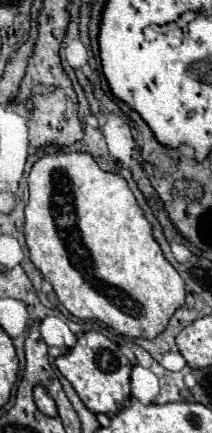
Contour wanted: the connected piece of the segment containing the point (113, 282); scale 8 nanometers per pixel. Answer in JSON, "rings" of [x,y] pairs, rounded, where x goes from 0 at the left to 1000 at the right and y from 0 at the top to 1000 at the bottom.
{"rings":[[[264,351],[264,356],[208,356],[142,393],[132,406],[132,430],[142,430],[142,462],[123,471],[123,517],[113,517],[113,540],[123,540],[123,564],[132,564],[132,582],[142,582],[142,600],[160,605],[160,614],[198,628],[208,647],[226,647],[274,684],[274,693],[292,697],[292,707],[358,734],[377,739],[415,739],[443,734],[500,753],[533,758],[557,771],[613,776],[613,781],[736,781],[755,767],[774,767],[774,758],[792,753],[792,739],[811,734],[811,725],[868,707],[868,647],[849,642],[849,633],[830,628],[830,619],[774,596],[755,564],[726,554],[717,545],[717,522],[679,499],[679,485],[651,476],[632,443],[613,439],[604,420],[528,397],[491,397],[453,370],[415,356],[415,351]]]}

